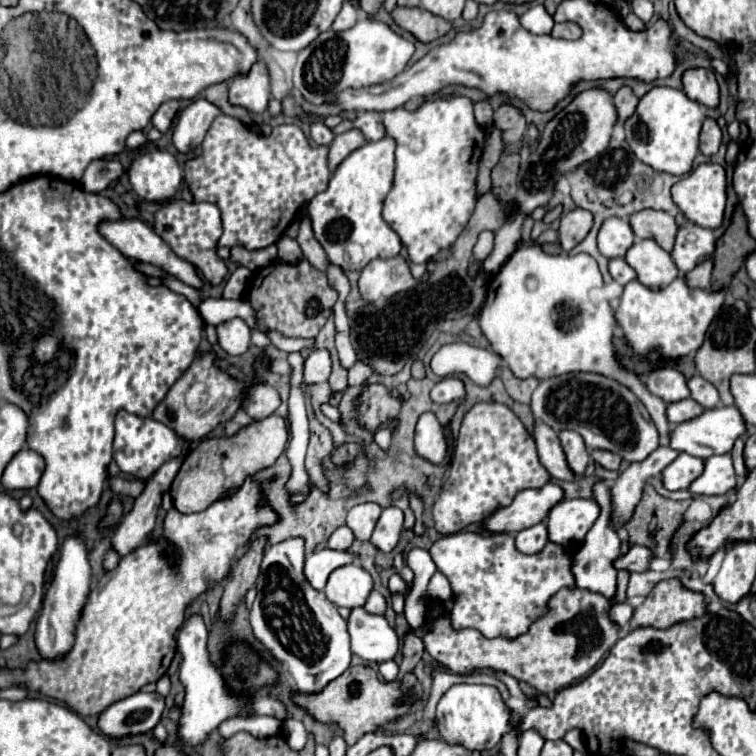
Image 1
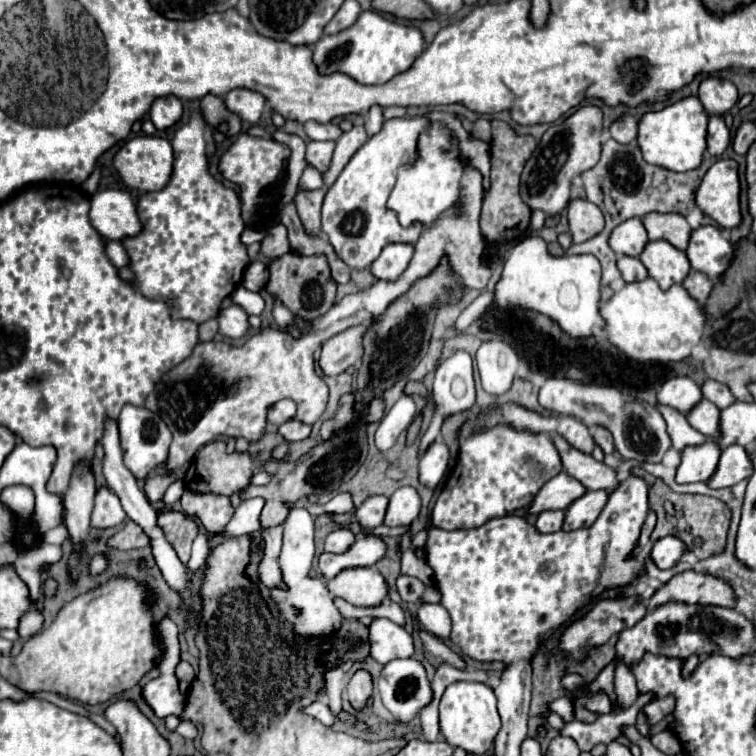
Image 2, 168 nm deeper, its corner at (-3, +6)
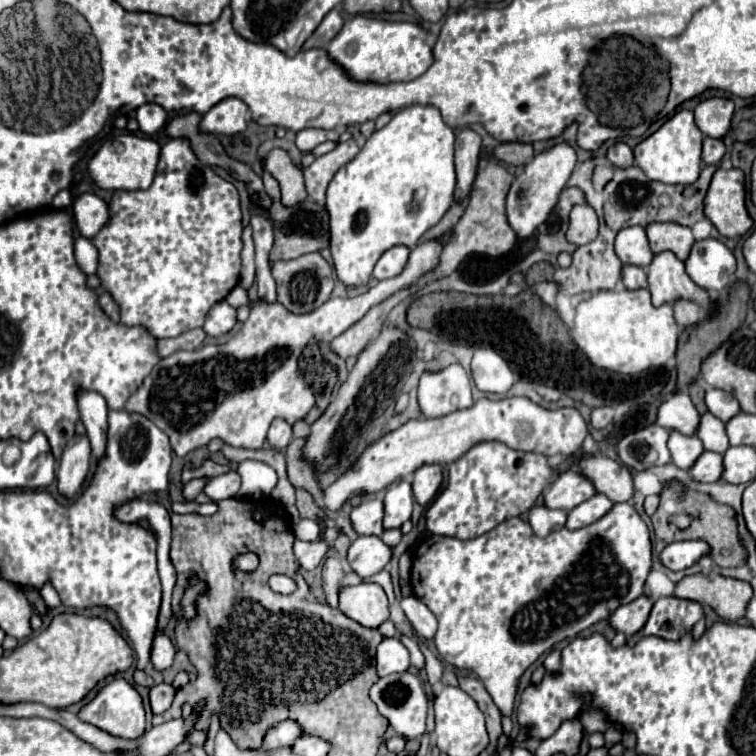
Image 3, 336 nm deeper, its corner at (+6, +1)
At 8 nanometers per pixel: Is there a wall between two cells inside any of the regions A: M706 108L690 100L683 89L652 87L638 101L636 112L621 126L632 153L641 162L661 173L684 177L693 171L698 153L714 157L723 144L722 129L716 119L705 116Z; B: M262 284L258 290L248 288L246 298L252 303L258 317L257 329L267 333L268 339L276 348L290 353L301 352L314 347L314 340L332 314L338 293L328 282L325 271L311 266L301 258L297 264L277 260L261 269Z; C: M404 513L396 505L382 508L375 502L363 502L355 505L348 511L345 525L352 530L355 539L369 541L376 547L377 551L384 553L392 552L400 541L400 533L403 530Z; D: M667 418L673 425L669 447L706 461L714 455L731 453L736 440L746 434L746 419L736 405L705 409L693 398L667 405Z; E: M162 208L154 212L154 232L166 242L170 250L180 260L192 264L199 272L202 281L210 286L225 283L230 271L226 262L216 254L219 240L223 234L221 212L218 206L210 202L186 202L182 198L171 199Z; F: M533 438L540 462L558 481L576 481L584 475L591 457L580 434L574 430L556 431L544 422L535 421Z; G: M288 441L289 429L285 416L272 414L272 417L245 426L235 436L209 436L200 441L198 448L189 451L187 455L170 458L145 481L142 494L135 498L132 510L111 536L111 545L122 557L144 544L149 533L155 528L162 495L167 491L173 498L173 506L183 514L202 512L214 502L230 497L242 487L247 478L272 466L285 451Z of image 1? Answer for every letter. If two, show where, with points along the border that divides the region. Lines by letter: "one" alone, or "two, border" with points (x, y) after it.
A: two, border (705, 116), (698, 136), (700, 151)
B: two, border (267, 332), (269, 329), (276, 329), (289, 337), (312, 339)
C: two, border (383, 508), (375, 524), (369, 540)
D: two, border (705, 409), (698, 416), (674, 426)
E: one
F: two, border (558, 433), (557, 436), (562, 452), (571, 470), (577, 476)
G: two, border (184, 456), (177, 474), (171, 481), (169, 490)

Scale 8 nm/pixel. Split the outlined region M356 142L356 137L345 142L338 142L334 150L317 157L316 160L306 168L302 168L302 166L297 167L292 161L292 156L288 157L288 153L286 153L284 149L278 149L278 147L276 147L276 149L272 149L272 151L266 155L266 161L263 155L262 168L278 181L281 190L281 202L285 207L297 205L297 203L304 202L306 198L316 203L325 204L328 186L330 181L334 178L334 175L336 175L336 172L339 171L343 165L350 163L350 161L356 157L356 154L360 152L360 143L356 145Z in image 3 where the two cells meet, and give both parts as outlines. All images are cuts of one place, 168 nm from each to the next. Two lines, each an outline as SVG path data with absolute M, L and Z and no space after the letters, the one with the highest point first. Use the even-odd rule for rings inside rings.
M356 137L338 142L334 150L317 157L309 167L302 168L306 193L311 201L325 204L328 186L336 172L360 152L360 143L356 145L356 142Z
M272 149L266 155L266 161L263 155L263 170L270 173L278 181L281 190L281 202L286 207L297 205L308 198L306 193L302 166L297 167L293 163L293 157L288 157L284 149Z

